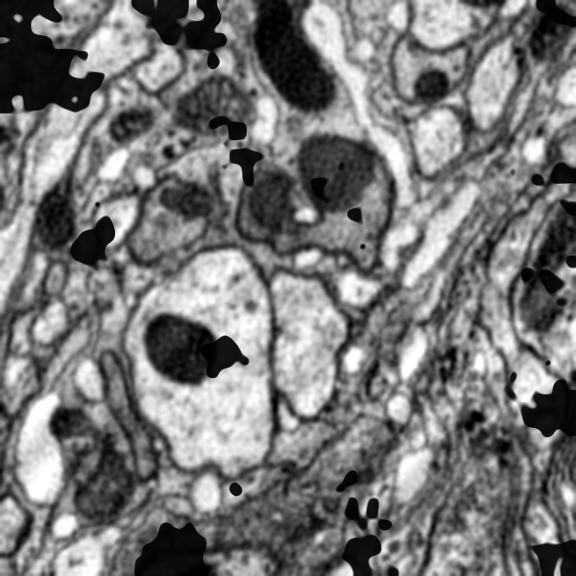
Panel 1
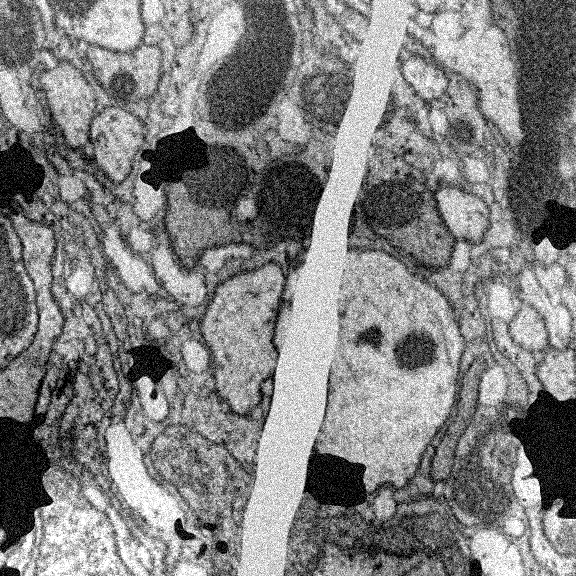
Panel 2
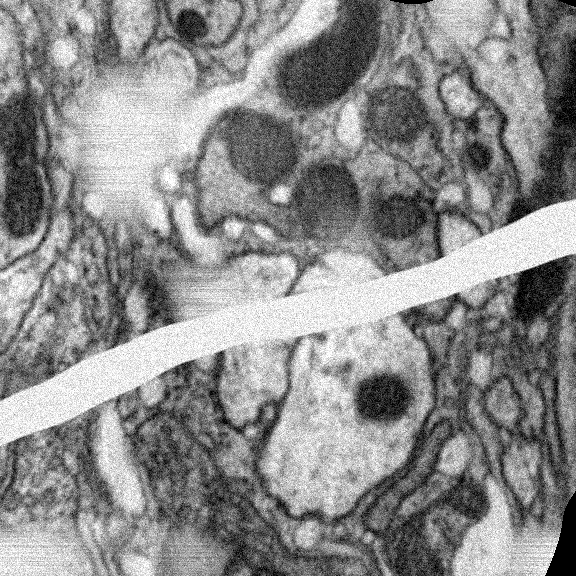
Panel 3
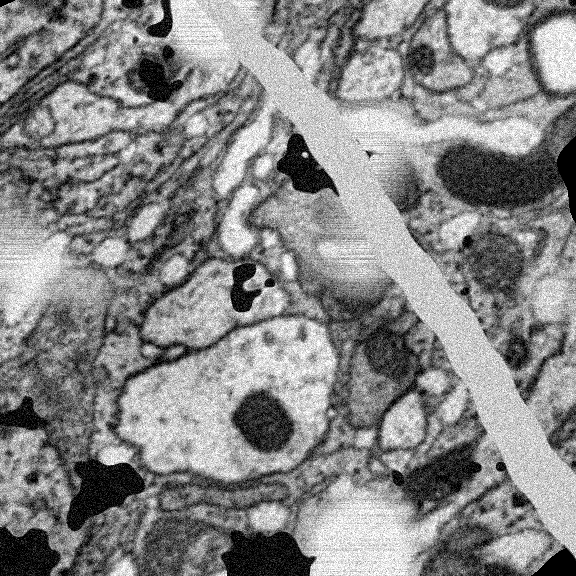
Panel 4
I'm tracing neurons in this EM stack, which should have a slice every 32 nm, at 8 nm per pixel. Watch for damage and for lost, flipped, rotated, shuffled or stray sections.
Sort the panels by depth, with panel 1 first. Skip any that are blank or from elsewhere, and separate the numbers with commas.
1, 4, 3, 2

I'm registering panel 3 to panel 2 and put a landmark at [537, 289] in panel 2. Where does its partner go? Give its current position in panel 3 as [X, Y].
[518, 364]

